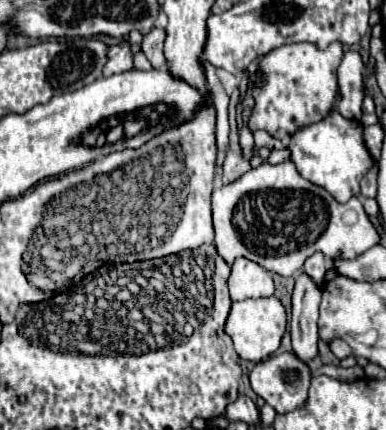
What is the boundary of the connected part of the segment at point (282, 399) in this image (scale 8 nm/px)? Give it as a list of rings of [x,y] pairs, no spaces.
[[[290,352],[276,354],[254,366],[254,370],[250,372],[250,384],[252,384],[252,390],[266,404],[270,404],[278,414],[284,414],[284,412],[304,406],[304,402],[308,398],[308,386],[310,386],[310,368]]]

